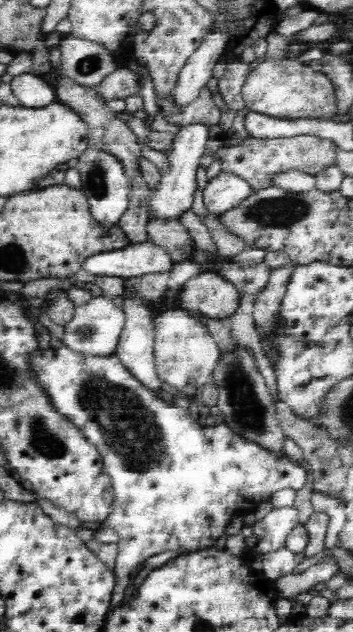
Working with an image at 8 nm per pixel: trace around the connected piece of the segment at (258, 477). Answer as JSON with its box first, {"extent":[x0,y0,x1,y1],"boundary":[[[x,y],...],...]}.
{"extent":[28,346,310,611],"boundary":[[[67,346],[39,347],[28,354],[28,376],[49,399],[51,408],[71,422],[73,428],[81,428],[79,432],[97,446],[105,462],[104,472],[111,478],[115,502],[111,504],[105,524],[115,529],[120,542],[117,543],[116,582],[109,611],[123,600],[123,592],[132,582],[133,568],[147,558],[167,550],[191,553],[218,546],[217,538],[224,534],[233,517],[253,512],[255,504],[280,488],[301,490],[310,476],[304,464],[291,461],[287,455],[275,460],[257,445],[238,438],[224,423],[211,427],[199,424],[188,410],[165,402],[145,388],[116,354],[98,357],[77,353]]]}

